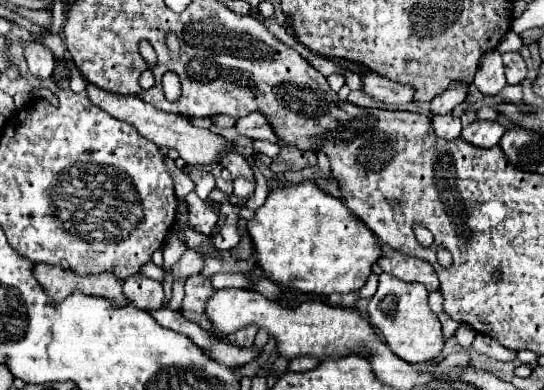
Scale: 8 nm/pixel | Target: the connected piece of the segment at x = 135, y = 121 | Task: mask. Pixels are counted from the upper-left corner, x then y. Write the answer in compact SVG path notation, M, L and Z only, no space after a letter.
M87 85L87 95L91 97L93 105L101 107L103 111L107 111L111 117L119 119L119 121L125 121L129 125L133 125L141 137L153 141L155 145L159 147L165 147L165 149L177 149L179 151L179 157L187 163L187 165L213 165L213 163L219 163L219 157L227 151L237 151L235 143L209 131L209 129L199 129L199 127L193 127L189 119L185 117L179 117L179 115L173 115L173 113L163 113L159 109L155 109L153 105L147 105L141 97L119 97L115 93L107 93L105 89L95 89L95 85Z

